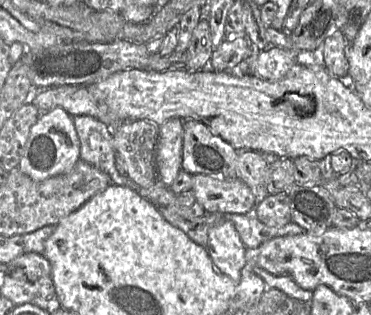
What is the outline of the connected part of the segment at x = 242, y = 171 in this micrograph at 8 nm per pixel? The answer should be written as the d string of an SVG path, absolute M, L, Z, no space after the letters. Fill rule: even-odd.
M238 150L236 168L238 178L247 184L256 197L256 206L267 195L268 162L263 153Z

